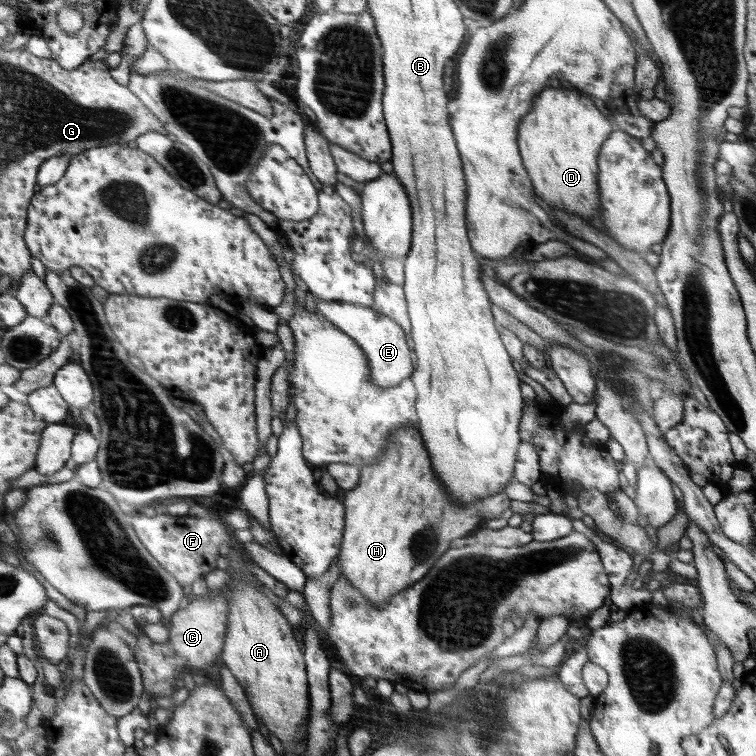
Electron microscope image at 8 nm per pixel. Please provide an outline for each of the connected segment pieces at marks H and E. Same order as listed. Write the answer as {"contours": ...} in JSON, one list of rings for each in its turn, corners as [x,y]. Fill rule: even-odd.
{"contours":[[[[403,424],[403,426],[399,426],[391,436],[389,436],[389,444],[387,444],[386,450],[388,450],[388,454],[384,454],[384,462],[380,462],[380,458],[378,460],[378,464],[374,466],[374,464],[366,464],[362,467],[362,478],[359,480],[356,488],[348,491],[344,498],[344,528],[342,532],[342,537],[337,539],[337,543],[335,545],[335,550],[340,554],[337,556],[339,560],[339,566],[341,569],[339,570],[339,575],[345,576],[349,583],[367,598],[368,602],[371,602],[373,606],[377,606],[377,608],[382,609],[384,604],[387,604],[389,600],[395,594],[399,592],[402,594],[404,590],[417,583],[420,580],[423,580],[424,577],[430,572],[430,570],[435,566],[436,560],[442,557],[442,552],[447,552],[448,548],[450,548],[450,542],[454,540],[454,538],[462,538],[470,532],[470,530],[474,530],[476,526],[478,526],[478,522],[480,522],[480,514],[478,514],[479,503],[471,502],[471,504],[459,504],[459,502],[455,502],[453,498],[449,497],[447,494],[447,490],[444,488],[444,484],[440,483],[439,476],[434,476],[434,467],[431,462],[431,457],[428,456],[426,446],[423,443],[423,437],[421,432],[418,429],[418,426],[412,426],[412,428],[408,428],[410,424]]],[[[320,300],[316,313],[322,314],[338,326],[338,330],[354,339],[354,342],[366,352],[371,371],[369,377],[379,387],[396,387],[411,377],[414,367],[411,343],[404,336],[402,327],[393,318],[375,311],[372,306],[360,306],[344,301]]]]}

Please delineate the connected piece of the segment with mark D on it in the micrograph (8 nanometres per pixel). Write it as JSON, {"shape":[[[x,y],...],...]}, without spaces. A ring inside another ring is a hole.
{"shape":[[[558,84],[542,90],[540,98],[532,104],[534,108],[528,110],[528,116],[519,122],[520,154],[532,184],[536,186],[536,194],[556,208],[570,208],[564,212],[570,212],[580,220],[584,218],[584,222],[590,224],[592,218],[600,218],[602,208],[598,206],[600,193],[596,184],[596,158],[613,126],[602,112],[598,112],[589,95],[556,86]]]}

